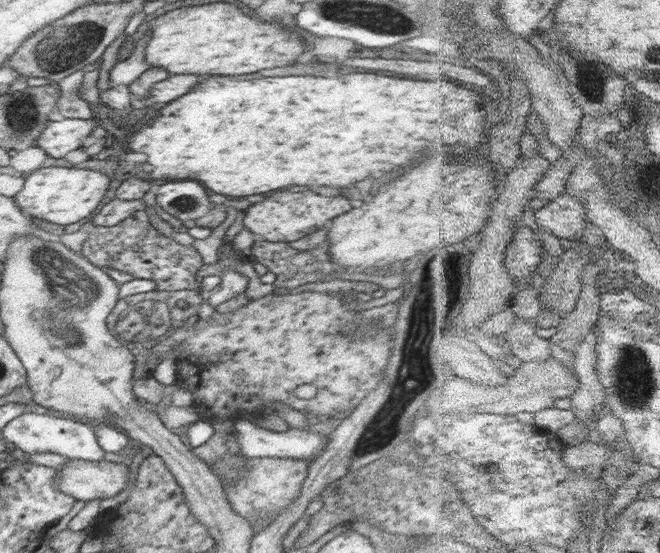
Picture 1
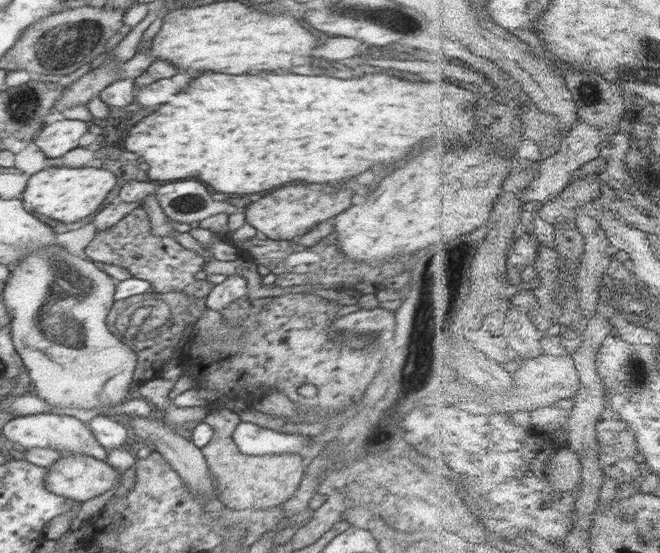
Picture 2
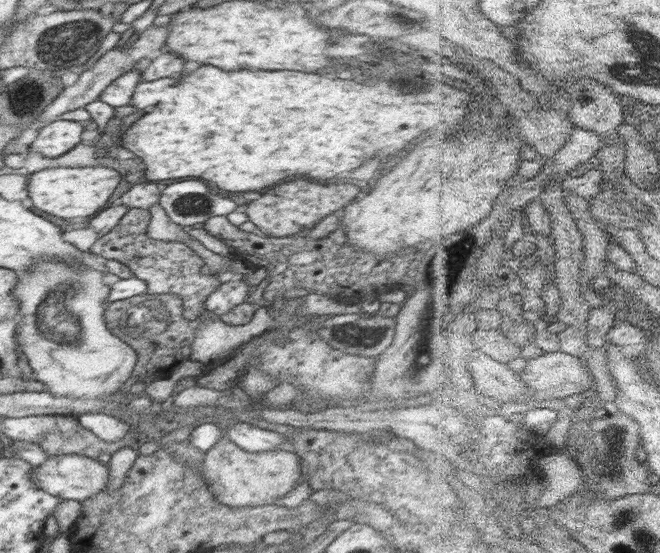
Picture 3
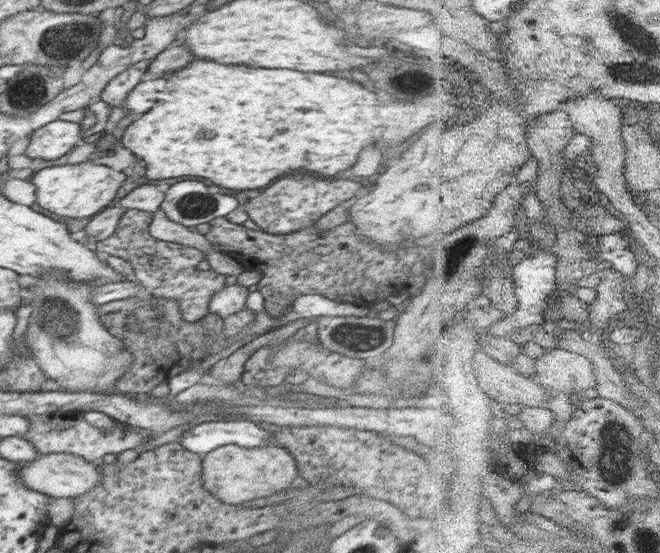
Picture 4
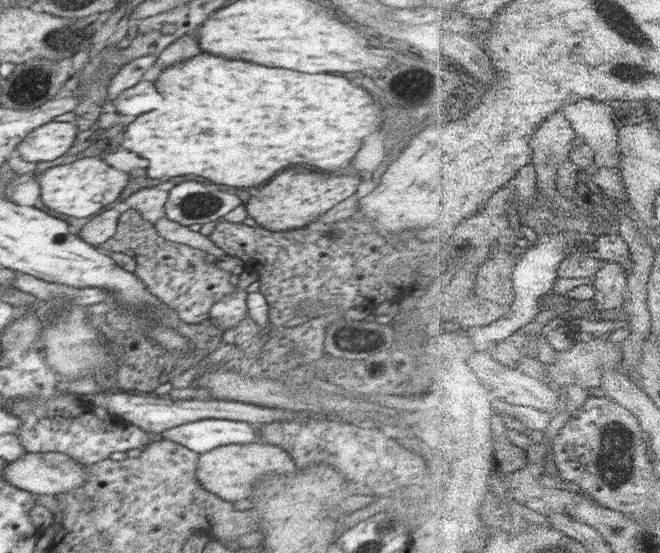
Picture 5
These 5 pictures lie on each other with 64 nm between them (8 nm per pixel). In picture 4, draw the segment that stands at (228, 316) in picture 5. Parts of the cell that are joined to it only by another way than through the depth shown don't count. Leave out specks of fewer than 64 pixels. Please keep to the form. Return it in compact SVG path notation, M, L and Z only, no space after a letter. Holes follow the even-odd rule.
M243 285L225 286L215 292L210 299L209 312L220 316L224 320L242 312L247 306L249 288Z

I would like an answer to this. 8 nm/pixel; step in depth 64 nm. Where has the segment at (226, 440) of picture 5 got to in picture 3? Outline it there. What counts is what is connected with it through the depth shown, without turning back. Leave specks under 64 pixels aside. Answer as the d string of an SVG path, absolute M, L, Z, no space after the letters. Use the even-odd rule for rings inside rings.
M241 421L232 425L225 432L214 423L201 424L192 431L186 442L192 448L198 448L205 453L218 444L221 435L235 443L240 449L250 453L292 449L287 441L289 438L283 434Z

